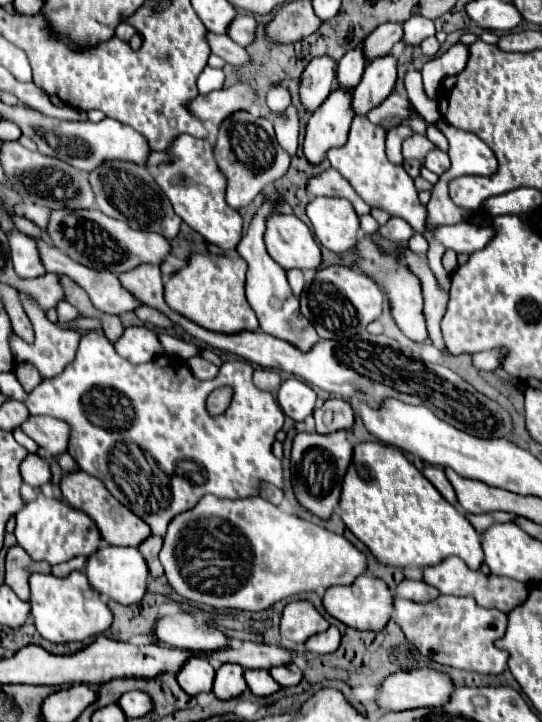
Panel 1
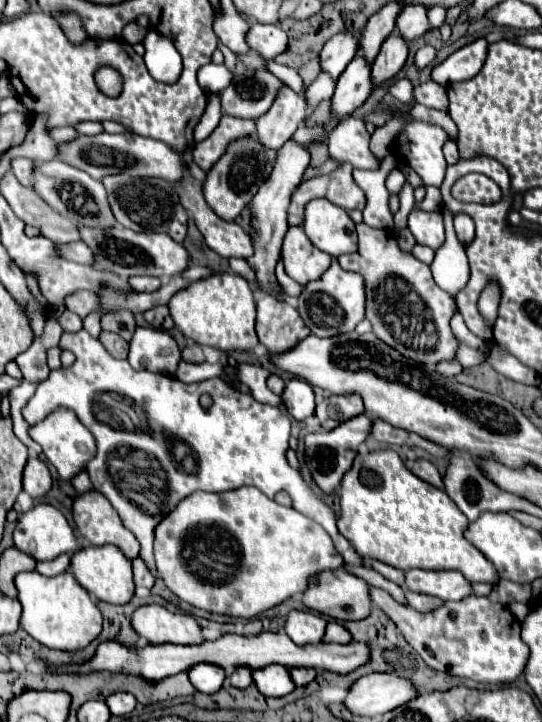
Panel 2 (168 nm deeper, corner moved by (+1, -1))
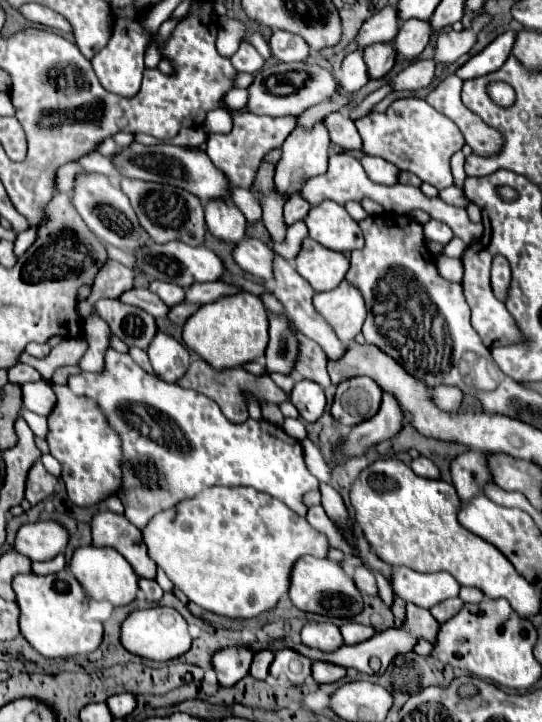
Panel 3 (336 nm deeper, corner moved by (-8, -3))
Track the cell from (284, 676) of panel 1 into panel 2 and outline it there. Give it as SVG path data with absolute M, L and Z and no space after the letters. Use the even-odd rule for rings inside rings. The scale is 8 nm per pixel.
M293 668L291 676L293 676L293 682L297 686L305 686L305 684L309 684L309 682L315 680L317 670L313 670L313 668Z

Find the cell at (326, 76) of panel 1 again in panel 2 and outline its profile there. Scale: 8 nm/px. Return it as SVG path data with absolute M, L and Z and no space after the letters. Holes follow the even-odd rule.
M339 32L325 44L321 50L321 66L325 72L333 72L333 76L339 76L345 66L355 58L359 52L359 32Z

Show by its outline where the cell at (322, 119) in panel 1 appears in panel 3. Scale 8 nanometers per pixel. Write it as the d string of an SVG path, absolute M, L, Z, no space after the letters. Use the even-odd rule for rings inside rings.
M374 44L364 50L364 62L368 68L370 80L378 80L392 70L396 62L396 52L392 44Z

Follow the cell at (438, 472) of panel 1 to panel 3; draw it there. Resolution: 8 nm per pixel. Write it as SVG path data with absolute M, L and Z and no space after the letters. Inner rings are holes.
M420 456L420 458L416 458L416 460L412 460L412 470L418 474L418 476L424 476L424 478L432 478L432 480L438 480L440 478L440 470L438 470L438 466L430 460L430 458L424 458L424 456Z

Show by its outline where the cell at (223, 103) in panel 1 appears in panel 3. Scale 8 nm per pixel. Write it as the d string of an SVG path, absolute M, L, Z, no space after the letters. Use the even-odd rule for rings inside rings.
M292 62L292 64L274 64L264 66L256 72L252 86L248 88L248 104L246 108L254 114L268 114L268 116L298 116L306 108L332 98L336 92L336 82L330 70L324 70L316 64Z

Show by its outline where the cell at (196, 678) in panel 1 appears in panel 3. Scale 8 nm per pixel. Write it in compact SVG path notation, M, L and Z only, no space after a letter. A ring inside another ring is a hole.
M230 646L212 656L212 668L218 676L218 684L222 688L234 686L238 680L242 680L248 674L250 662L252 662L254 652L240 648L240 646Z

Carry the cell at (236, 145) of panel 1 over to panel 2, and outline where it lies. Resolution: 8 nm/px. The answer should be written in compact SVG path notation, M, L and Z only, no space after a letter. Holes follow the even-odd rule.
M257 136L251 140L237 140L227 148L227 154L215 164L213 170L209 170L207 180L203 184L203 196L209 208L225 222L233 222L241 210L247 206L247 202L253 200L257 194L257 188L261 186L261 180L269 176L269 168L273 168L277 152L269 152L267 148L261 148L257 144Z

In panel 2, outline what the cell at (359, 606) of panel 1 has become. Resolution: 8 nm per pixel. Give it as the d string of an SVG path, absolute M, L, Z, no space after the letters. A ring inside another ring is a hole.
M329 570L329 572L319 572L317 576L313 576L313 580L309 580L301 596L301 602L307 608L317 610L325 616L331 616L335 620L363 620L371 612L369 584L345 570Z

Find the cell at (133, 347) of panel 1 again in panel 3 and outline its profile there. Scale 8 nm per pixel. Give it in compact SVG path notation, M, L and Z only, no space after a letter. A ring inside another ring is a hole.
M158 330L158 334L154 336L154 340L150 342L146 352L148 352L150 364L156 372L156 376L168 384L178 382L188 370L190 352L170 334L164 334Z

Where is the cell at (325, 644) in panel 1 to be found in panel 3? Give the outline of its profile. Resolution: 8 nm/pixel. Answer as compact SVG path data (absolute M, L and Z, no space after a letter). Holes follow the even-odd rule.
M356 622L340 626L340 632L342 632L342 638L344 638L344 644L358 644L358 642L364 642L364 640L374 636L374 630L370 626L362 626L362 624L356 624Z

